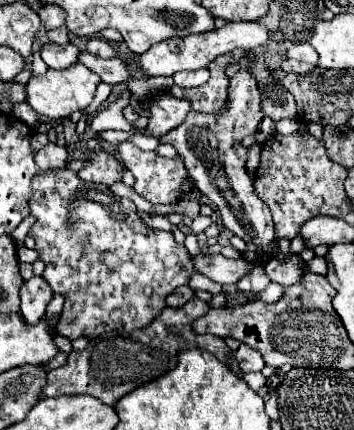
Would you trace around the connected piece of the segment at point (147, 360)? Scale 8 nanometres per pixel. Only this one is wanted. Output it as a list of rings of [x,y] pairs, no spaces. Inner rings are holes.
[[[190,299],[184,307],[166,307],[160,317],[156,317],[146,329],[134,329],[130,333],[106,333],[102,337],[94,337],[84,351],[72,351],[66,365],[50,371],[48,383],[44,387],[44,397],[82,393],[98,397],[106,405],[116,405],[124,395],[172,371],[178,365],[178,355],[186,349],[204,349],[220,359],[224,365],[230,365],[234,353],[228,349],[224,339],[214,335],[196,335],[192,329],[192,321],[204,317],[206,309],[206,301]]]

